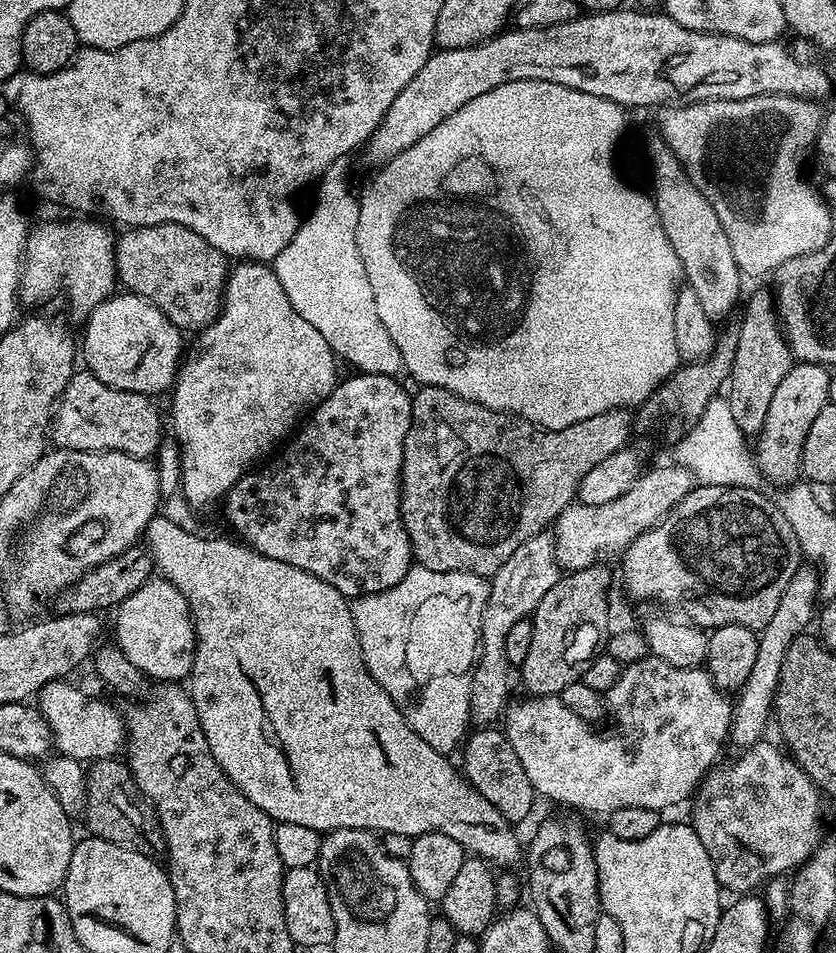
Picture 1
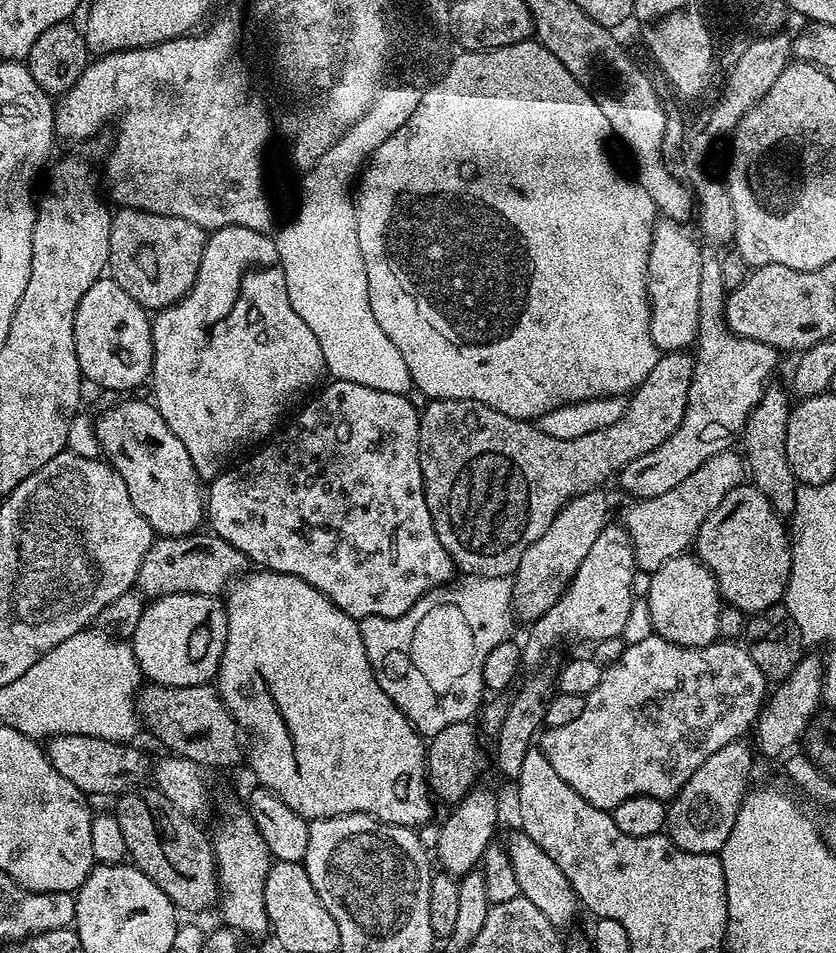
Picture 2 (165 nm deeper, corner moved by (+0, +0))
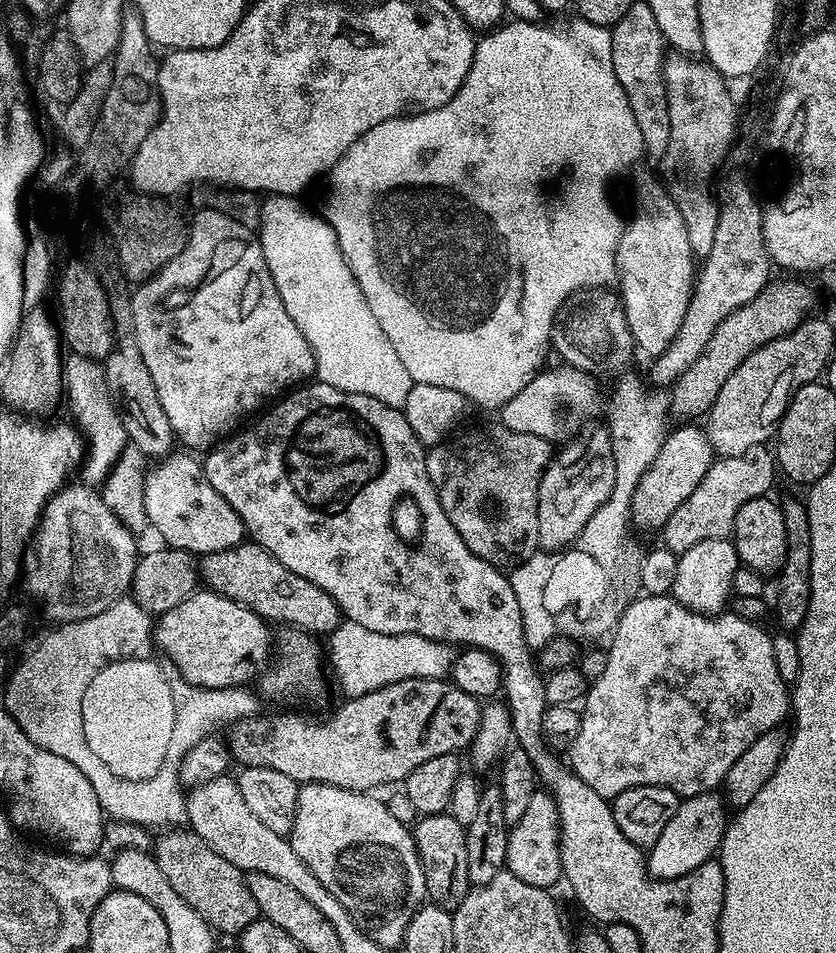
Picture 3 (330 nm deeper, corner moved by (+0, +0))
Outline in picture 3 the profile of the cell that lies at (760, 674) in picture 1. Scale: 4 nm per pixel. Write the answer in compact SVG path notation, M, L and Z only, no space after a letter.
M715 791L681 799L678 810L674 810L674 818L666 822L662 834L658 834L652 847L647 849L649 876L654 880L682 878L682 874L690 874L690 870L698 870L698 866L713 859L719 853L720 843L724 840L724 830L730 823L729 815L724 812L726 813L726 801L723 795Z

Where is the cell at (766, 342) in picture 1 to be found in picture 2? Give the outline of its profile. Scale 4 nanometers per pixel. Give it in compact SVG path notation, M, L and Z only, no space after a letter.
M769 386L764 389L762 398L754 406L754 410L748 416L747 422L744 423L742 433L742 456L746 461L746 472L750 477L751 483L761 492L764 497L771 502L773 510L782 518L788 518L796 511L796 489L798 481L794 478L794 470L790 470L790 458L786 458L786 422L790 411L789 393L783 392L780 388Z

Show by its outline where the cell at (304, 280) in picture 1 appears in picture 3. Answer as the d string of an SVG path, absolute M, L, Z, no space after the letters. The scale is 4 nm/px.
M269 195L262 204L262 213L260 216L260 219L262 218L262 226L258 228L258 235L260 237L260 245L264 247L264 257L268 263L268 269L274 278L278 294L282 298L282 306L286 306L286 314L290 314L290 318L294 318L294 326L298 326L298 330L302 330L306 342L312 347L312 353L316 359L315 379L319 383L326 386L334 386L343 392L366 394L366 398L378 398L378 402L386 402L386 406L403 409L406 402L406 394L410 394L414 383L410 378L410 370L406 370L406 366L402 366L402 358L398 358L397 352L394 351L394 346L390 346L390 338L386 338L386 334L382 334L382 326L378 326L378 318L374 318L374 310L370 310L370 302L366 302L366 298L358 286L358 282L352 273L352 267L348 265L344 251L340 248L340 242L336 237L335 229L332 228L332 225L328 223L323 215L315 216L314 213L307 212L299 204L300 202L295 196Z

